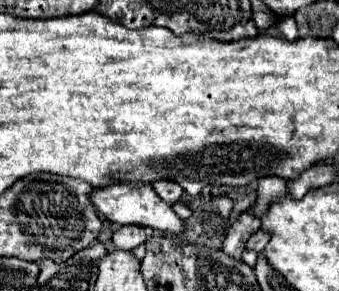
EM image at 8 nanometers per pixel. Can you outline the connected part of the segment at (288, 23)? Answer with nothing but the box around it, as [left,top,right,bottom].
[278,17,298,41]

